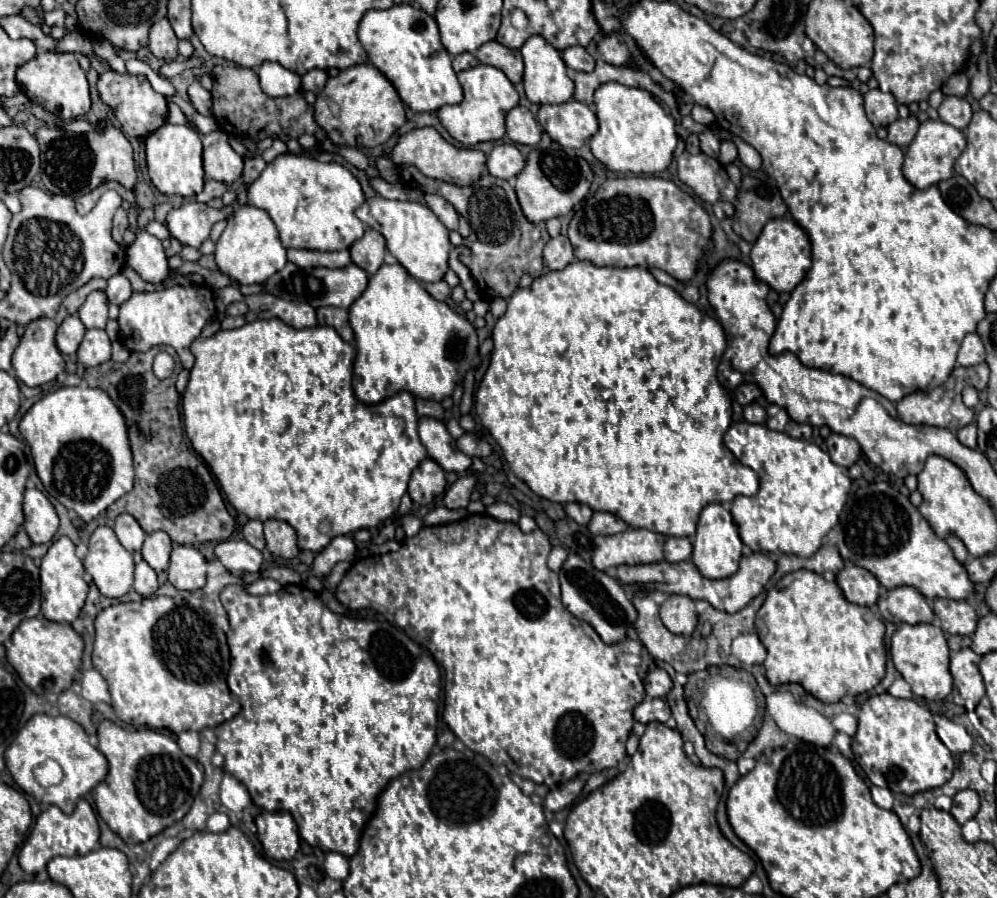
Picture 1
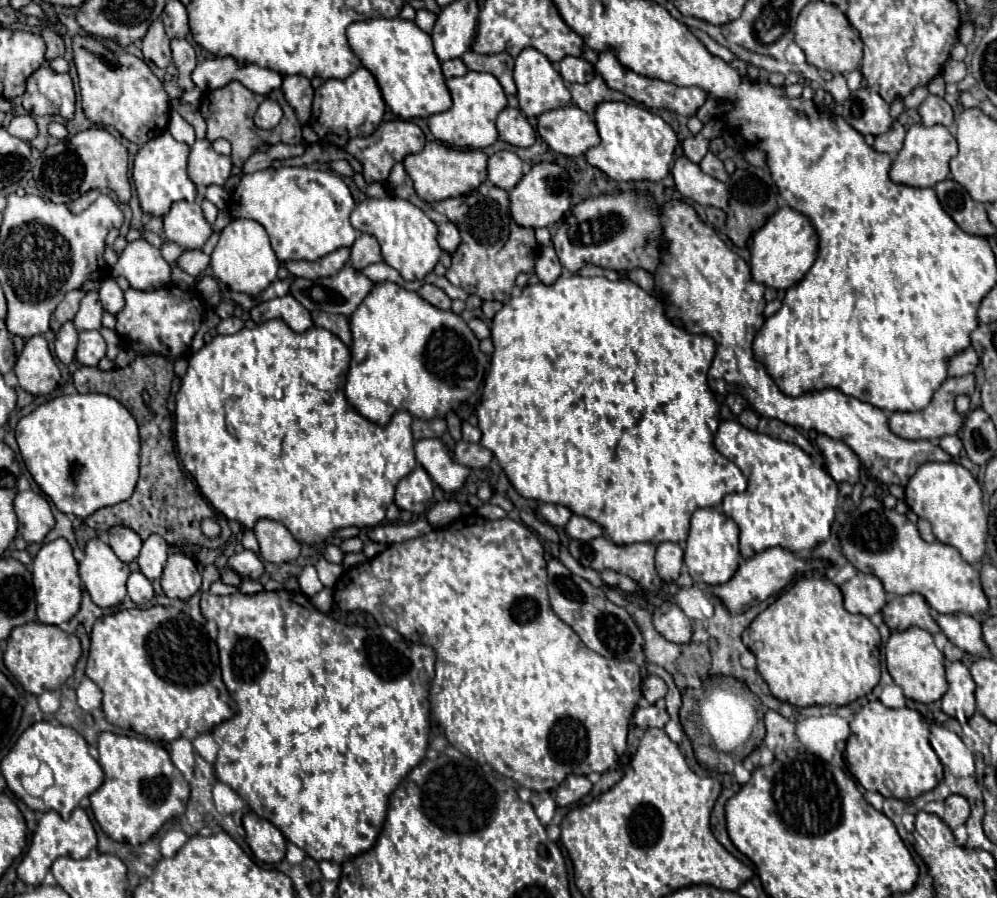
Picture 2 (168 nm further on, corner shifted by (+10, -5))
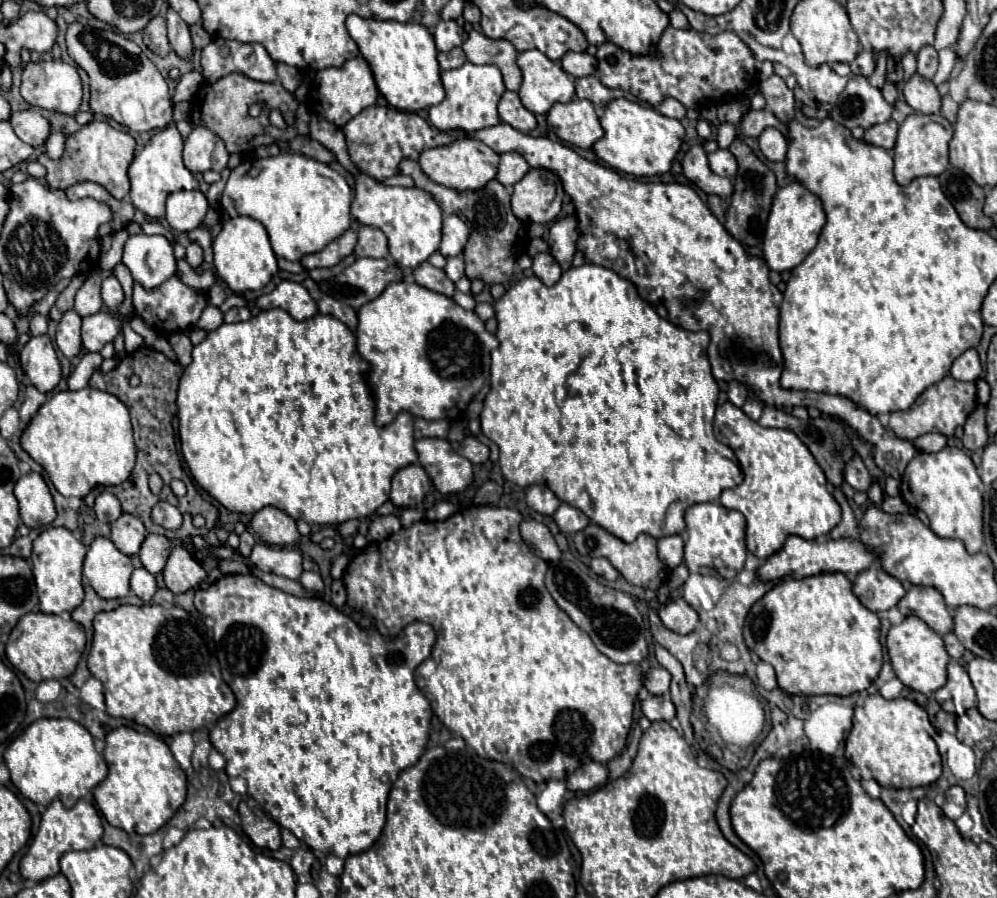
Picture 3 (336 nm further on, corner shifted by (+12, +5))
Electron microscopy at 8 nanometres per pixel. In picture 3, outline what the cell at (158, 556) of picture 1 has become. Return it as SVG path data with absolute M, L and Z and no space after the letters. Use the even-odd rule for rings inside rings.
M146 534L146 540L142 542L142 548L140 548L140 560L148 572L152 574L162 572L168 554L170 554L170 540L166 536Z

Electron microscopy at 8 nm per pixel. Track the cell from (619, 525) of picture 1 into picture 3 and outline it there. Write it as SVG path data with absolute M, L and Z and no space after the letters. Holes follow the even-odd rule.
M560 504L560 508L556 510L554 514L554 522L558 524L558 528L564 532L564 534L574 534L582 528L588 526L588 518L586 514L582 514L578 508L570 506L570 504Z

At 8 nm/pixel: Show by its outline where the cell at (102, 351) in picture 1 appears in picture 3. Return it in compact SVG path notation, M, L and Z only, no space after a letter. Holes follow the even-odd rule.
M102 310L82 320L82 346L86 352L100 352L106 342L112 342L122 330L122 316L112 316Z

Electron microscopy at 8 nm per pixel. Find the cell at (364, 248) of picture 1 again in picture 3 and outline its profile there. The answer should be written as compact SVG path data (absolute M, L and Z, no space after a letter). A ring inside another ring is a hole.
M360 226L354 254L358 258L388 258L388 242L382 230L372 226Z

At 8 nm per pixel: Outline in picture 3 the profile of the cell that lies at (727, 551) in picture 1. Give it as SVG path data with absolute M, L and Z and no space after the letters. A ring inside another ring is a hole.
M718 502L692 504L686 510L686 532L684 532L684 562L690 572L710 574L716 578L736 578L736 574L744 568L746 560L746 544L744 530L746 520L736 510L728 510Z

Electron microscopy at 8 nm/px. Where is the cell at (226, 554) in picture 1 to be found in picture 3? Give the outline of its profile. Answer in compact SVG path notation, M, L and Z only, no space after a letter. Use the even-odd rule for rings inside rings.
M256 544L248 560L264 572L286 576L298 580L302 574L302 554L288 548L272 548L266 544Z

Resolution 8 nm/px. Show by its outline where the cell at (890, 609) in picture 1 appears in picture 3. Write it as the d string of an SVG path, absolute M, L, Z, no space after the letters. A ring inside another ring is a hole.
M912 586L898 602L898 610L904 616L922 618L940 636L952 630L952 612L944 604L942 594L928 586Z

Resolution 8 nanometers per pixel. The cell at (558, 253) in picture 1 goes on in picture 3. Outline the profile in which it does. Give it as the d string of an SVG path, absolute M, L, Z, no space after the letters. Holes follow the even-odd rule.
M538 254L532 260L532 272L538 278L542 278L542 282L546 286L552 286L554 282L558 282L558 278L562 274L562 268L560 268L560 264L550 254Z

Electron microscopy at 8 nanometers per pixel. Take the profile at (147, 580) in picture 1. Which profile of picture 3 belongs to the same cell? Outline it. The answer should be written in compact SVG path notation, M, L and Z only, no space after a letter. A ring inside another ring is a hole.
M136 568L132 572L132 578L130 578L130 586L132 586L132 592L142 598L144 602L150 602L150 598L154 596L156 592L156 580L154 576L146 570L146 568Z

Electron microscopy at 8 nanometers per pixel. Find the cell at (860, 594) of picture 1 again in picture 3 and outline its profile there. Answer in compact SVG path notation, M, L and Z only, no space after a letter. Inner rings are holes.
M872 566L862 570L854 580L854 594L872 612L890 610L906 594L904 586L882 568Z

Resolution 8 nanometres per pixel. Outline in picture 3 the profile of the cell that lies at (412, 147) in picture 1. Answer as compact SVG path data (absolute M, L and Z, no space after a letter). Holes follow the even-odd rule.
M468 136L468 138L458 138L448 146L424 150L418 156L418 164L422 172L436 184L442 184L454 190L478 190L486 182L494 180L498 172L498 154L492 148L488 148L484 142Z

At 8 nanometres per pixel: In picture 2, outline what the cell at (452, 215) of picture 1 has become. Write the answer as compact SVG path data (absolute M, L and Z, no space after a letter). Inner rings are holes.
M442 222L440 224L440 232L438 232L438 242L440 248L448 254L454 254L456 248L460 246L460 232L452 222Z

